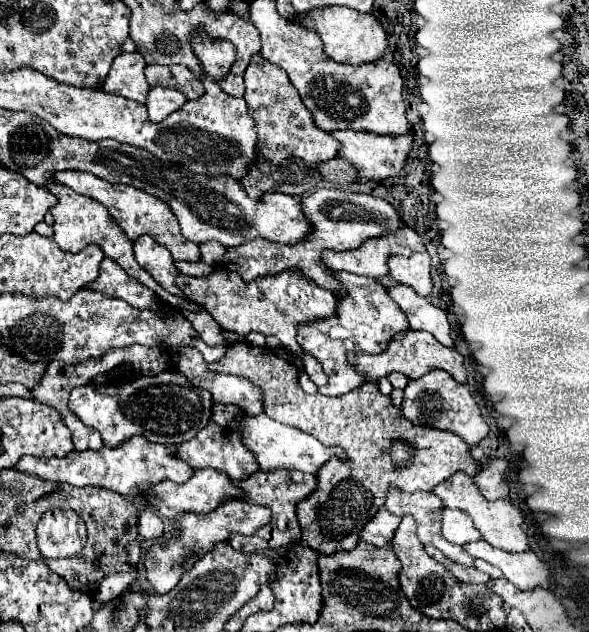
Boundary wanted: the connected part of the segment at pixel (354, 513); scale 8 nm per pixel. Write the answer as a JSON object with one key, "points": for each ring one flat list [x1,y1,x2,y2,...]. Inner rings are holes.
{"points":[[247,341,227,345,225,357,211,363,209,369,249,379,263,391,263,407,271,419,297,427,323,445,337,445,347,451,345,463,333,457,317,471,315,491,297,503,303,543,323,555,353,549,361,537,361,529,385,503,385,495,391,487,407,493,433,491,435,485,449,479,455,471,465,471,467,475,477,471,475,459,469,455,471,447,465,445,461,437,449,431,413,425,401,415,401,409,391,405,389,397,379,393,377,383,363,383,339,397,307,395,299,385,297,369,293,369,287,359,279,357,269,347,257,347],[395,441,407,441,413,449,405,465,395,465,391,459]]}

